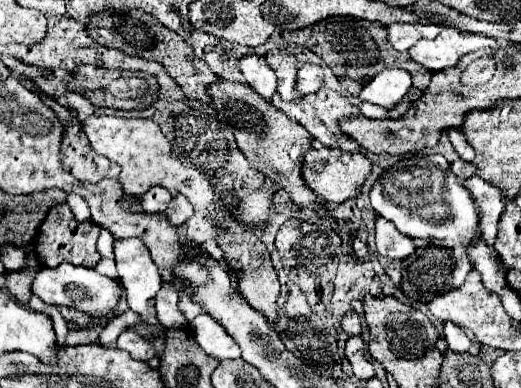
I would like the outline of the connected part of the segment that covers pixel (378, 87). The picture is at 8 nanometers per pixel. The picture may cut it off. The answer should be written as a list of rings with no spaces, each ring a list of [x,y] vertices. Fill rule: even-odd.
[[[403,68],[381,70],[369,84],[363,86],[359,98],[383,108],[393,108],[411,88],[411,76]]]

